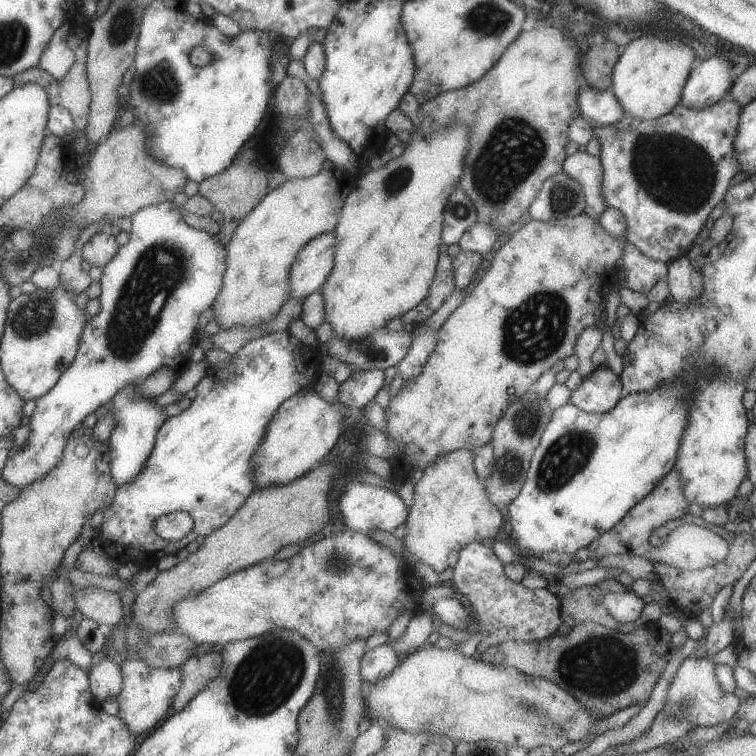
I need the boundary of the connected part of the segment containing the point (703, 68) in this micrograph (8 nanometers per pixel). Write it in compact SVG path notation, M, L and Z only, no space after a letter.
M709 56L707 60L698 60L687 83L682 89L680 104L691 109L705 109L706 107L722 101L729 93L734 79L731 78L732 65L722 56Z

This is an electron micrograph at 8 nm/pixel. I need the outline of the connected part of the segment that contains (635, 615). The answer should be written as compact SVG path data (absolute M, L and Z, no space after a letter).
M630 589L625 593L608 592L602 597L602 604L620 624L640 621L645 603L645 598Z

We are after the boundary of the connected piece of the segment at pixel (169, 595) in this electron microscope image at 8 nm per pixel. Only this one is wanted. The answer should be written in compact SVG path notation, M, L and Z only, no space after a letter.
M324 461L307 475L287 485L273 485L252 492L238 512L216 532L205 538L196 552L170 570L159 572L153 583L147 584L135 596L132 620L145 633L157 635L175 628L173 608L185 596L196 595L217 580L230 576L243 568L274 558L286 544L302 542L316 534L330 522L328 491L336 476L336 466Z

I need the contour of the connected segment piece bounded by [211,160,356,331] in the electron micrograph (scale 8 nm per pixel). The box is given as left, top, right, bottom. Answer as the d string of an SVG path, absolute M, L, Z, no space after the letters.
M327 160L314 176L288 180L267 195L240 221L226 245L223 283L211 306L220 330L270 322L291 297L288 278L300 249L319 234L335 230L356 177Z

